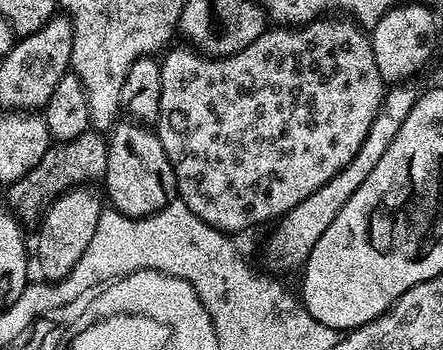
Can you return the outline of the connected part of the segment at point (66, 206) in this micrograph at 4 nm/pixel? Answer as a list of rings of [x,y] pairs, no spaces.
[[[89,186],[76,187],[59,195],[46,209],[40,220],[38,231],[38,267],[42,270],[41,278],[46,281],[66,279],[75,272],[74,266],[84,254],[84,249],[96,233],[104,208],[104,199]]]

